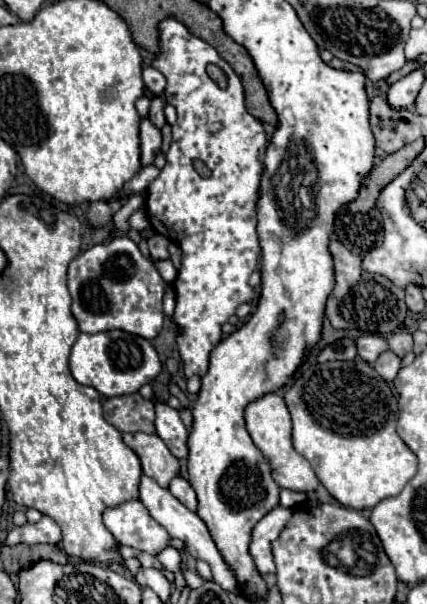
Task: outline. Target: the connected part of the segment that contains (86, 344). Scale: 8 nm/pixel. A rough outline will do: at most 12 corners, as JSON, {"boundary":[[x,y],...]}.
{"boundary":[[125,331],[79,333],[73,377],[105,397],[137,393],[163,369]]}

